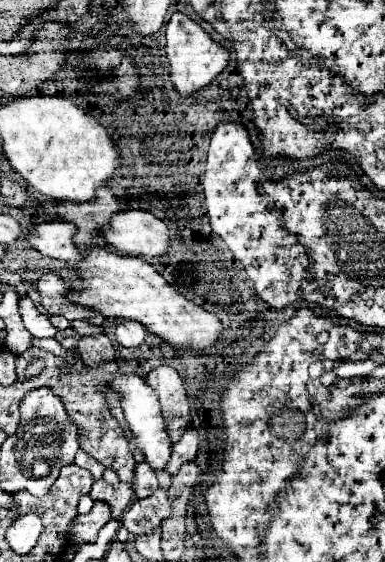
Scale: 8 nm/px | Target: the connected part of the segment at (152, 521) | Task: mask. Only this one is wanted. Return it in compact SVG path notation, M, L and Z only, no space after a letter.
M157 471L157 479L161 487L147 499L133 501L129 509L121 515L121 525L133 535L151 533L155 527L161 525L163 519L167 519L167 515L171 515L171 501L167 495L171 475L167 471Z

